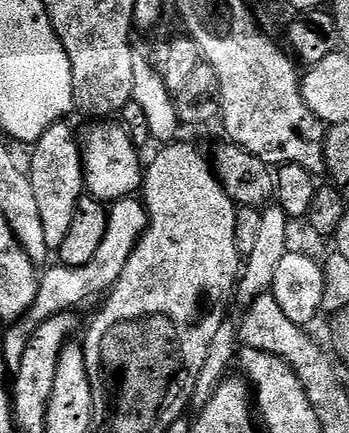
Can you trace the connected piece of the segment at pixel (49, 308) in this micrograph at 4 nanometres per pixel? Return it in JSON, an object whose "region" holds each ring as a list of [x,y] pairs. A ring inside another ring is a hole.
{"region":[[[134,196],[124,197],[117,200],[109,207],[106,235],[102,240],[94,258],[82,267],[66,267],[54,264],[45,274],[39,277],[35,300],[31,304],[31,310],[22,318],[20,326],[26,336],[36,332],[37,327],[56,316],[62,311],[71,311],[78,305],[104,293],[107,293],[125,269],[130,254],[136,248],[137,242],[148,227],[148,213],[143,203]]]}

